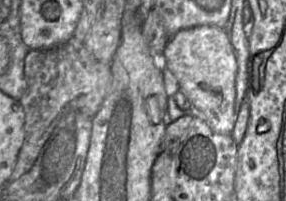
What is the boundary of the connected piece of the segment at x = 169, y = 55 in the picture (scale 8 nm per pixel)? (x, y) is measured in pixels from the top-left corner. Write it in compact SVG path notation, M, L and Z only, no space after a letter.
M211 25L195 26L183 29L171 36L160 56L162 67L168 70L176 79L180 90L189 99L192 109L196 109L215 132L231 135L235 125L235 98L237 60L225 29Z

